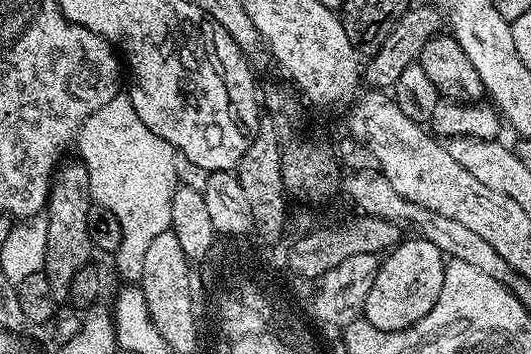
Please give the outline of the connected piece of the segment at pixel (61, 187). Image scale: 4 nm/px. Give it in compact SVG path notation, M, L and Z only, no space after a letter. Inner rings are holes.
M78 160L60 161L55 167L55 177L51 179L51 190L47 194L45 217L47 219L47 239L45 240L45 264L41 273L49 280L56 303L63 304L69 299L69 284L73 276L81 272L92 261L93 247L89 240L89 208L93 205L89 188L89 172L85 164Z

